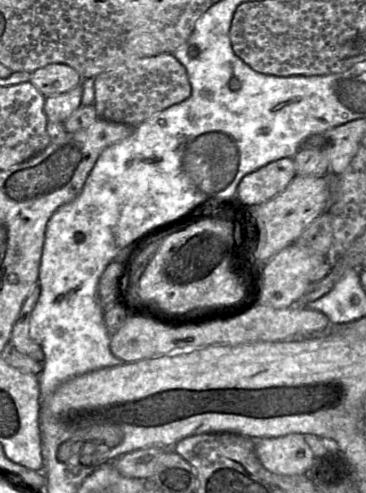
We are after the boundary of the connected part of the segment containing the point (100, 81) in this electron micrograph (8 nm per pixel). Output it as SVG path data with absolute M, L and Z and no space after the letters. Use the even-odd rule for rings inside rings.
M172 55L129 58L124 63L94 78L94 106L97 117L106 121L136 126L153 114L186 100L191 84L185 67Z

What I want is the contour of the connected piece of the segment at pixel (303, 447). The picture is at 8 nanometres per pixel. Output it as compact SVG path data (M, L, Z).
M300 433L259 438L255 451L261 465L278 475L306 474L315 457Z

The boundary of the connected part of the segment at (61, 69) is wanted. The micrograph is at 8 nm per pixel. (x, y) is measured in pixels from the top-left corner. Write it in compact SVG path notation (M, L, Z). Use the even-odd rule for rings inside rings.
M48 64L31 73L29 82L44 96L63 94L78 84L82 77L66 64Z

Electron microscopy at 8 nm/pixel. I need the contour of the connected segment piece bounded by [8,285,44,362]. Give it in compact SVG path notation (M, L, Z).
M36 285L25 298L21 310L14 322L10 340L19 352L30 358L43 362L44 353L41 346L36 343L29 335L29 325L32 311L39 299L40 287Z

